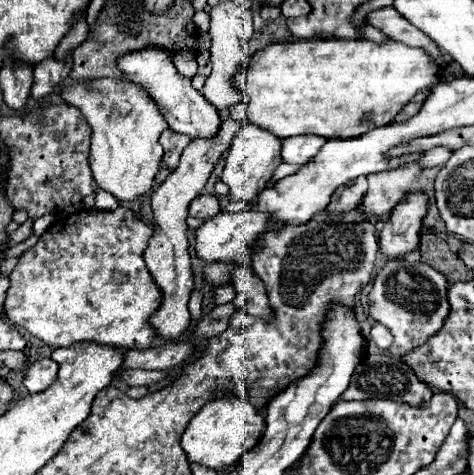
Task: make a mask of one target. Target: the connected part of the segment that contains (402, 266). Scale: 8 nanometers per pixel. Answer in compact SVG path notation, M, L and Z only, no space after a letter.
M418 250L404 256L402 260L386 262L368 294L370 318L390 328L394 336L394 344L390 346L392 356L402 356L412 348L424 344L430 336L434 336L448 316L448 298L446 298L448 282L446 278L434 270L432 266L420 262Z

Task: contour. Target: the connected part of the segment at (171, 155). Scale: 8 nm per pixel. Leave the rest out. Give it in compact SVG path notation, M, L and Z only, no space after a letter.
M166 128L166 130L162 132L162 136L160 136L160 144L162 144L162 148L164 148L164 158L162 158L162 162L164 162L170 170L174 170L176 164L178 164L178 160L180 160L182 150L190 144L190 138L184 136L184 134L176 134L176 132L172 132L170 128Z

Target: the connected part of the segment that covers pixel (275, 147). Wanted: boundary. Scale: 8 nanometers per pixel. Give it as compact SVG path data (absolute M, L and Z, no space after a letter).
M244 124L242 130L238 132L238 136L234 138L228 158L226 158L226 166L222 172L222 182L228 184L230 188L230 198L236 202L244 202L250 204L260 190L266 188L268 178L272 178L274 170L282 164L280 158L280 148L282 148L282 140L272 136L270 132L256 128L252 124Z

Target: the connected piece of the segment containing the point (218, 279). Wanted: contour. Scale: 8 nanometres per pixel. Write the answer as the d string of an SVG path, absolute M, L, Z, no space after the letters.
M216 262L212 266L206 266L204 274L206 274L206 280L214 286L214 284L226 284L226 282L230 282L230 270L232 268L228 264Z

